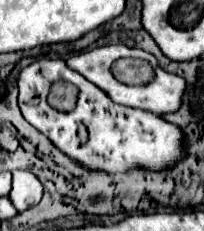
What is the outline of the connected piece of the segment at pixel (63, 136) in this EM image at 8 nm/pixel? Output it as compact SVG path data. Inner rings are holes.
M36 59L24 67L18 77L18 89L24 119L86 171L104 171L108 175L126 175L136 169L144 169L148 173L168 173L176 167L176 163L188 157L186 133L178 125L172 125L164 117L150 111L114 103L100 87L70 69L62 59ZM58 79L80 87L78 107L70 113L60 113L46 101L50 85ZM80 125L86 127L86 137L78 137Z

